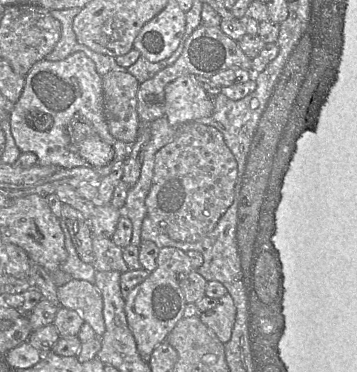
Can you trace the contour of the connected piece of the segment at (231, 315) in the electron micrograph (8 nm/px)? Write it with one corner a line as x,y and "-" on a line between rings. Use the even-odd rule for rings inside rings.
229,293
218,299
217,305
199,315
200,320
208,326
222,343
227,343
235,323
236,308

